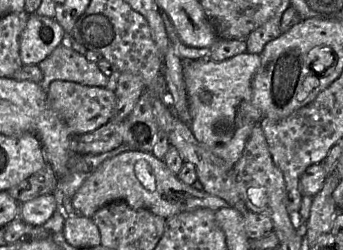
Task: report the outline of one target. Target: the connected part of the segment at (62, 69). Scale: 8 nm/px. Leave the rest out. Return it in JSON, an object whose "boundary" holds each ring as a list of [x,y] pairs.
{"boundary":[[[62,42],[38,66],[43,73],[39,83],[48,92],[49,85],[56,80],[70,81],[87,86],[106,87],[108,77],[97,63],[90,62],[85,55],[74,51],[68,42]]]}

